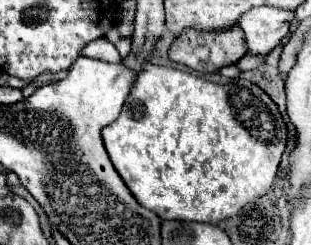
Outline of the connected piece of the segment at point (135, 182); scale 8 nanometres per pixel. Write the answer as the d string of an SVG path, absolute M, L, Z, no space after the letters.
M148 62L142 66L118 120L102 130L102 138L116 172L138 204L156 212L162 220L218 224L236 216L246 204L262 198L272 188L286 150L288 130L272 98L250 80L234 78L228 84L216 84Z

